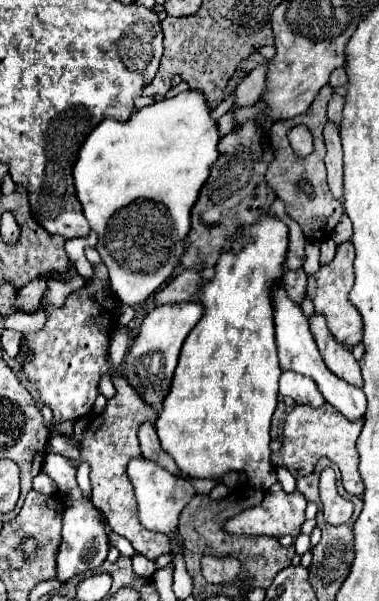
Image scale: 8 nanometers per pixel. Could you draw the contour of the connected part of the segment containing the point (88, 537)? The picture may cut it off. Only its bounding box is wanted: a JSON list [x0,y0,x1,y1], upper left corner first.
[43,454,109,582]

